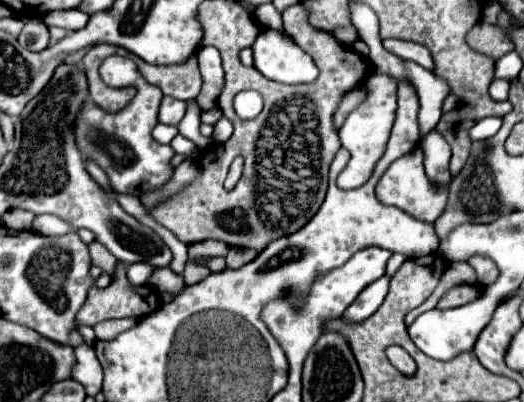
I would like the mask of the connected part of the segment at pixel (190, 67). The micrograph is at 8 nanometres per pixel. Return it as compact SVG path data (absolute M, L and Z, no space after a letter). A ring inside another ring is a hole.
M129 54L136 62L140 74L146 78L146 82L160 86L164 96L176 96L176 99L182 101L195 99L195 91L185 92L184 70L186 70L186 76L188 76L186 86L189 86L192 90L195 89L195 77L197 75L191 73L191 71L199 69L197 54L193 54L184 64L176 64L176 66L150 66L144 60L140 60L139 57ZM188 71L190 71L189 75L187 75Z

